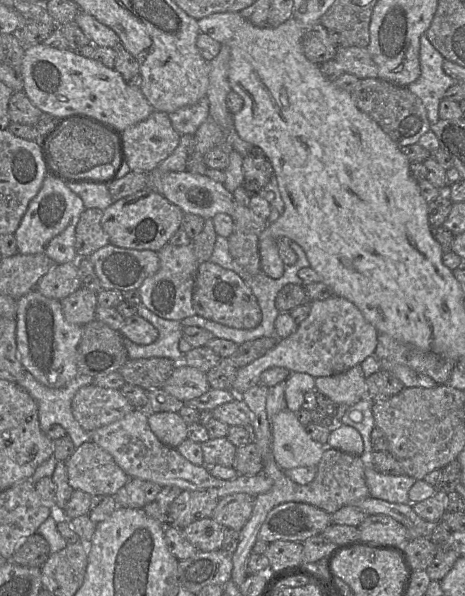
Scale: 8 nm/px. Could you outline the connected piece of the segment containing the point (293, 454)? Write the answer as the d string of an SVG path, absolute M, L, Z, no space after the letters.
M284 409L271 419L271 452L283 471L317 466L326 447L308 435L296 413Z

